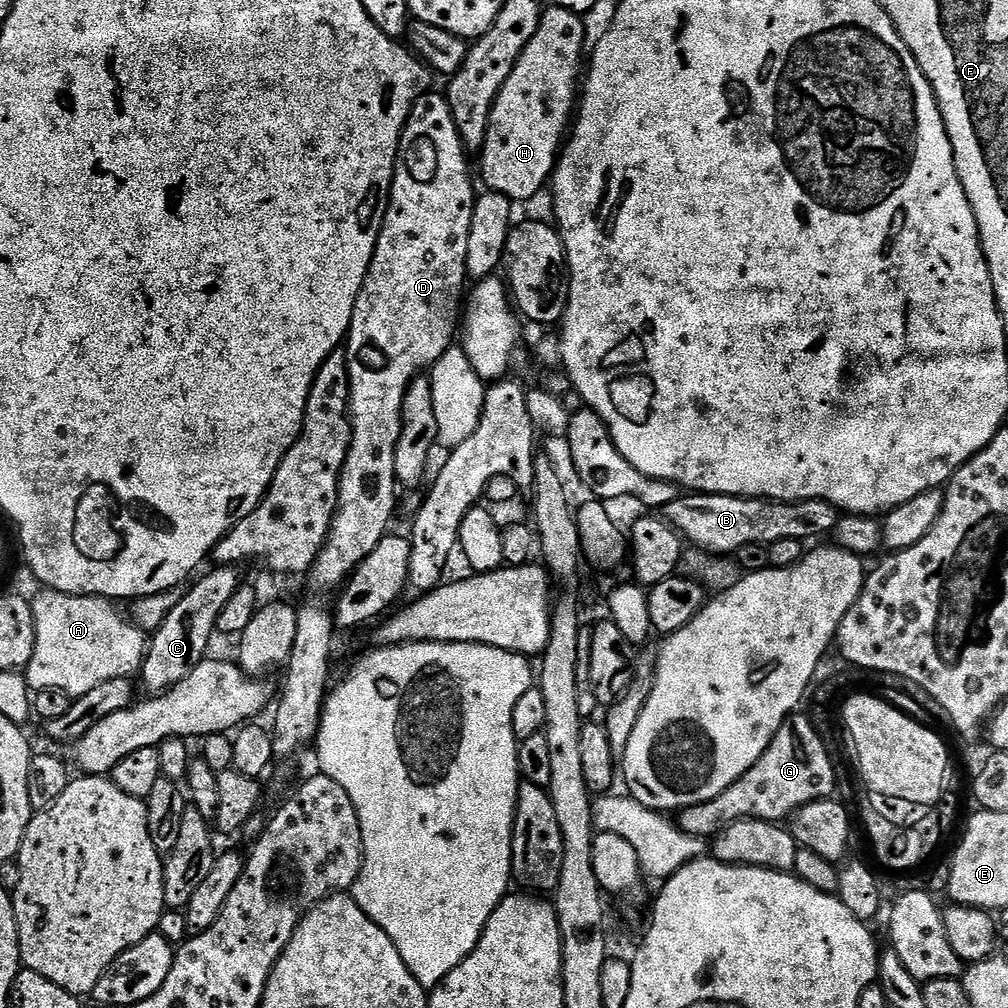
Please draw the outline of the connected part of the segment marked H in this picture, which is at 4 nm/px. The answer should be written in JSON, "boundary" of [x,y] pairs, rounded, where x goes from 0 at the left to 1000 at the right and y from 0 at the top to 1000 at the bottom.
{"boundary":[[[541,7],[536,14],[534,30],[530,30],[526,42],[522,42],[518,54],[512,59],[511,65],[488,101],[488,112],[484,114],[484,127],[480,131],[480,146],[475,152],[476,171],[487,189],[496,190],[509,200],[534,193],[536,186],[545,182],[551,168],[558,147],[558,136],[573,99],[573,76],[577,71],[575,55],[579,52],[579,24],[575,20],[578,20],[576,13]]]}

